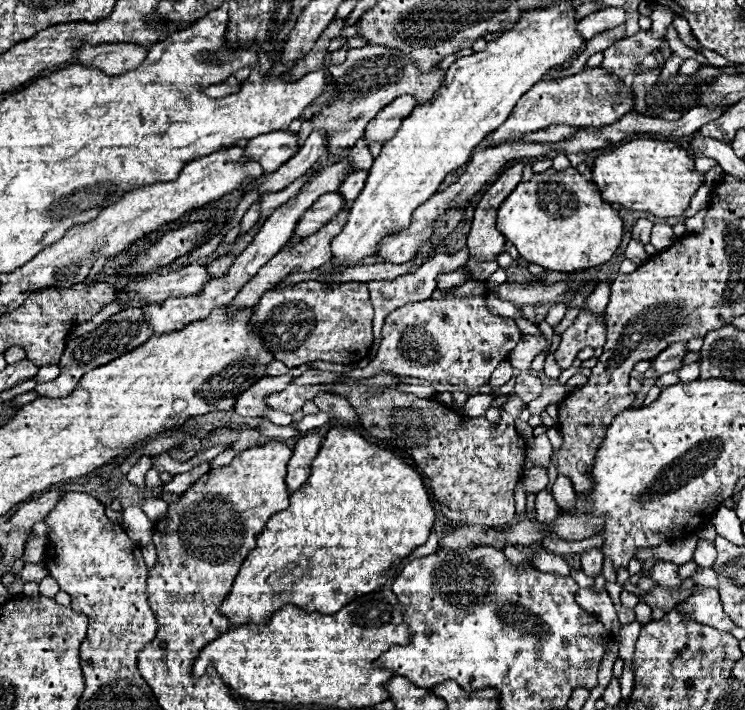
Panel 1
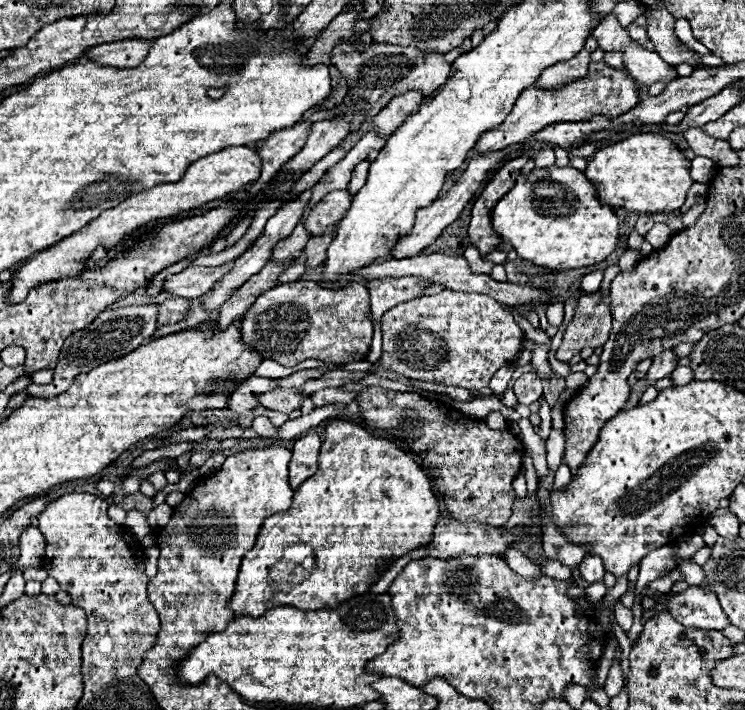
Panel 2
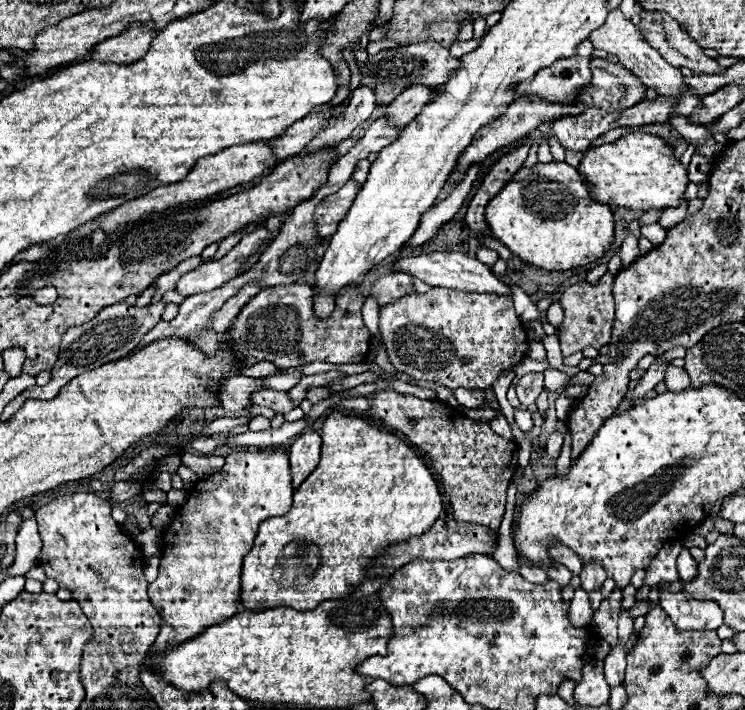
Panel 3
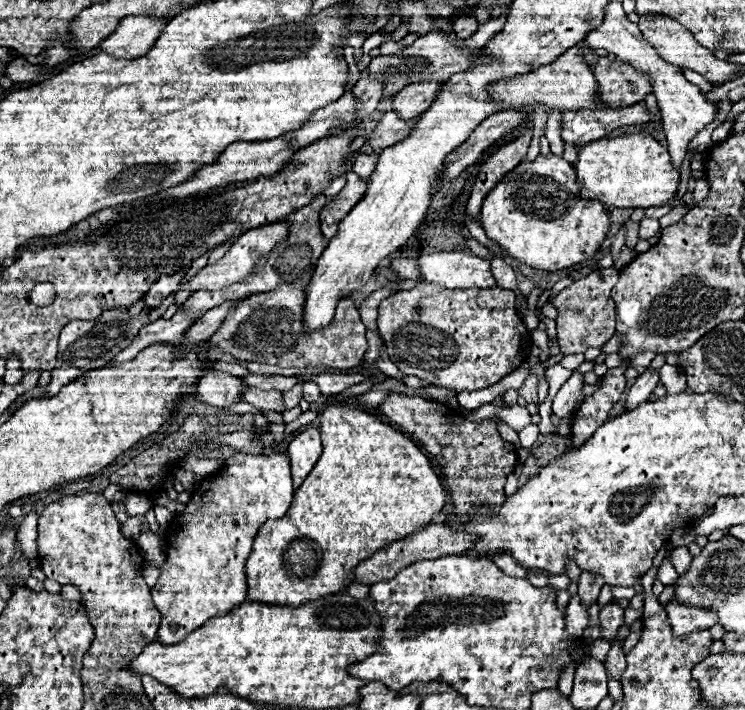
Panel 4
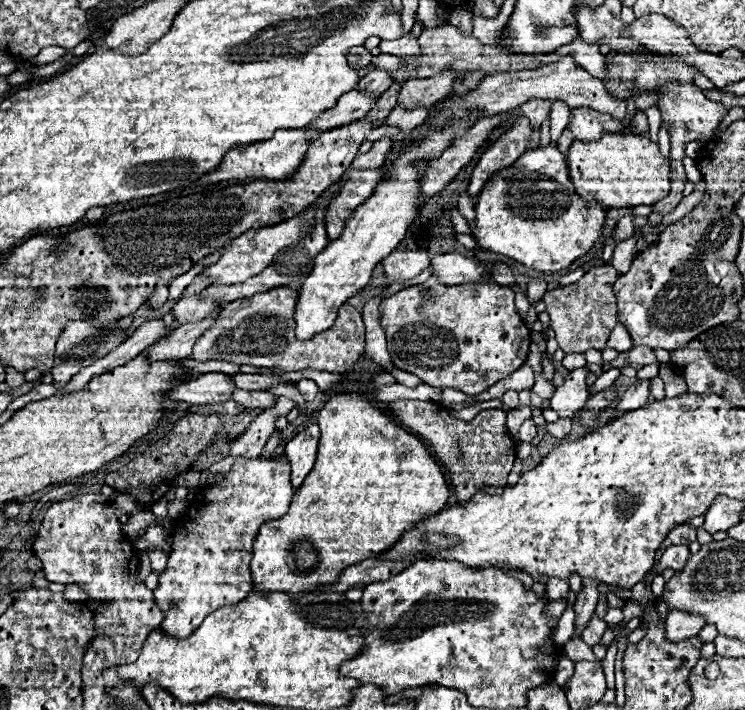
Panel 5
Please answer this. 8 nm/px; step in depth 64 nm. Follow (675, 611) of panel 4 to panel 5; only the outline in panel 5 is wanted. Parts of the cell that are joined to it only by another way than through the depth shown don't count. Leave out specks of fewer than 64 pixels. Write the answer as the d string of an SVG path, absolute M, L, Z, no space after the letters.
M668 612L666 616L666 636L672 642L680 642L696 636L706 626L702 616L688 616L688 612Z

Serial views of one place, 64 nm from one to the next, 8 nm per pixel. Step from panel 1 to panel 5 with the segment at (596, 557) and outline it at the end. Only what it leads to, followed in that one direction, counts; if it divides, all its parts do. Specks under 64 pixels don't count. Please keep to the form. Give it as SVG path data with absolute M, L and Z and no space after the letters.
M582 580L582 590L576 598L576 616L578 616L578 626L576 626L576 634L574 636L580 636L582 630L586 628L588 620L592 618L594 614L594 608L596 608L596 602L598 602L598 580Z

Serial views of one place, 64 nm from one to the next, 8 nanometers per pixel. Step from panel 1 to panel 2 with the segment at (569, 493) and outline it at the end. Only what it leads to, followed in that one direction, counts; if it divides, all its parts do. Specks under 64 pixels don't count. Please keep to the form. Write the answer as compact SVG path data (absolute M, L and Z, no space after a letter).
M562 462L560 464L560 468L556 470L556 476L554 476L554 490L562 490L562 488L566 488L568 484L570 484L570 480L572 480L572 474L570 474L570 470L568 470L568 466Z

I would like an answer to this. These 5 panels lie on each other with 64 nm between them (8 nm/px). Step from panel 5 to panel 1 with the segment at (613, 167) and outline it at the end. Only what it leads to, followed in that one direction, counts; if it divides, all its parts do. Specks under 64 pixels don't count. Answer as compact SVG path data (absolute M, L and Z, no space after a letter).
M636 138L598 156L592 168L592 178L606 202L622 204L624 208L638 212L650 212L656 218L682 216L694 192L704 184L704 174L696 172L694 160L680 144L652 138Z

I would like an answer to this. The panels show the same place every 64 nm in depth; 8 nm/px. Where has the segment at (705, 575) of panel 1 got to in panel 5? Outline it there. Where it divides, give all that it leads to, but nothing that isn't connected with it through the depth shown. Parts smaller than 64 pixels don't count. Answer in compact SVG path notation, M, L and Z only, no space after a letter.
M670 546L670 548L662 554L662 560L660 560L660 564L656 566L656 572L662 572L664 568L674 568L674 570L678 572L680 568L684 568L688 556L690 556L690 552L688 552L686 546Z

